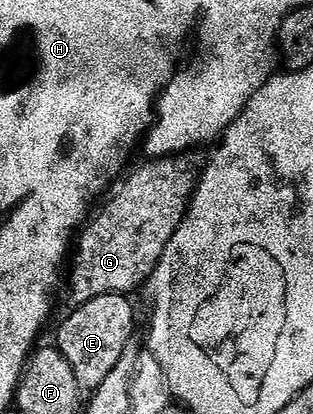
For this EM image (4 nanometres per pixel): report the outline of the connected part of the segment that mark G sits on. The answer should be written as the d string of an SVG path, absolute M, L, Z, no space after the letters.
M173 155L148 159L145 160L145 165L138 166L129 177L111 182L110 192L107 194L108 202L101 207L100 214L96 218L93 216L79 230L75 238L74 248L70 253L72 270L69 273L67 270L66 273L69 306L75 307L90 299L98 299L98 295L131 294L131 289L136 289L139 285L141 288L152 276L156 262L164 254L166 243L170 243L174 231L182 223L192 193L196 190L198 165L195 165L190 158L188 155Z

